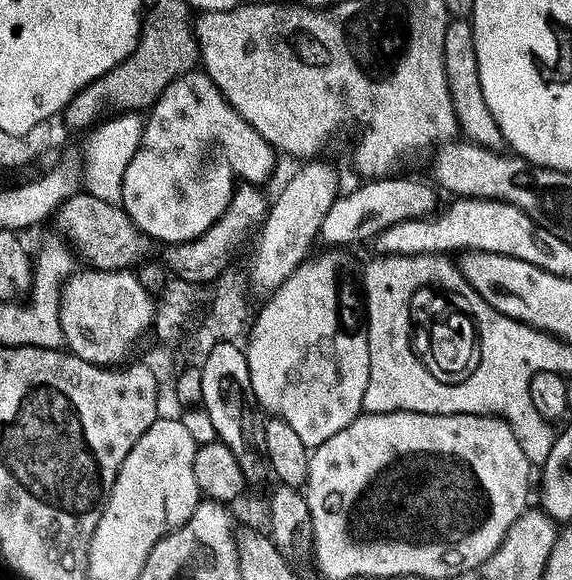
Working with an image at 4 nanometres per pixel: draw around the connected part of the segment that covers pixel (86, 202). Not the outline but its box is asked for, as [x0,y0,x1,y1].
[54,191,154,272]

